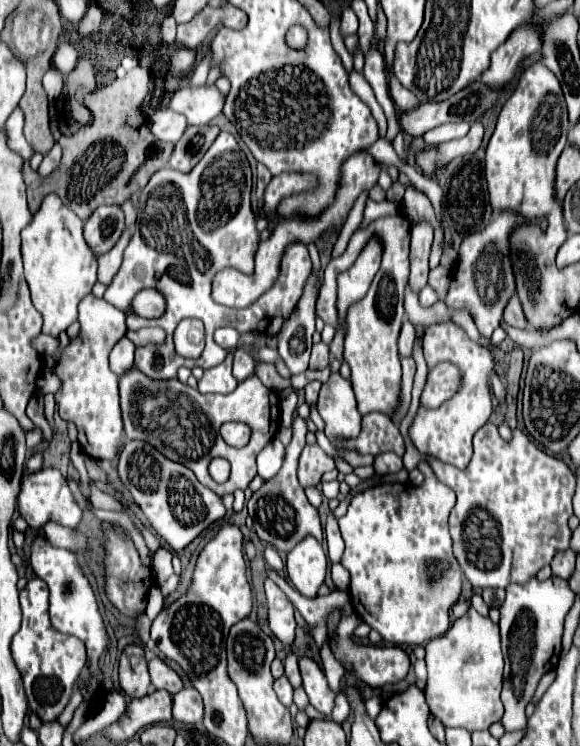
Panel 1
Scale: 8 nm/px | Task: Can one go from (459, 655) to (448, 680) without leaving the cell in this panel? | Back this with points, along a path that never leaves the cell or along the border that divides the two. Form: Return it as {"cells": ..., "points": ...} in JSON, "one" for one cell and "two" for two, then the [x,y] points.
{"cells":"one","points":[[452,667]]}

